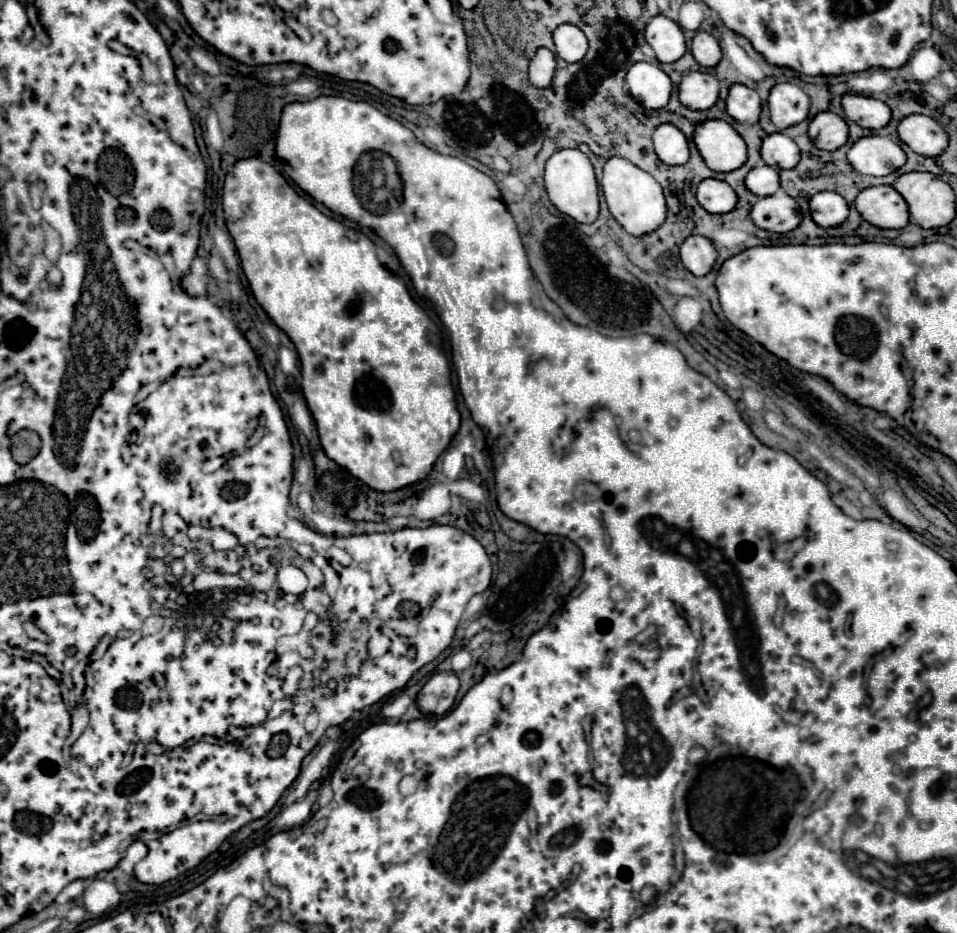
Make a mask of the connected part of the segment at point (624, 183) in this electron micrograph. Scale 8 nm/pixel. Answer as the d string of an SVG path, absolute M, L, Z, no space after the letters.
M609 158L603 168L603 180L601 190L605 196L605 202L613 214L613 218L631 234L631 236L643 236L653 230L657 230L665 218L667 218L667 206L665 196L657 180L647 174L645 170L637 168L625 158Z

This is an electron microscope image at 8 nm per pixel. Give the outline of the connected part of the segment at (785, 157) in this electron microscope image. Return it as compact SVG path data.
M777 132L763 140L761 158L765 160L767 166L775 170L789 170L797 166L797 162L801 160L801 152L789 136Z

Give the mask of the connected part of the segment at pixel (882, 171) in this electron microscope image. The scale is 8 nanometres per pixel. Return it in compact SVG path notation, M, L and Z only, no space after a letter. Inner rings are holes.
M865 136L851 146L847 160L859 174L887 176L899 170L907 162L907 156L901 146L889 138Z

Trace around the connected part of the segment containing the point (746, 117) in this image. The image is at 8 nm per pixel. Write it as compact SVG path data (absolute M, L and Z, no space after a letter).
M735 84L729 90L727 98L727 112L733 116L737 122L747 122L747 124L757 124L761 116L761 98L755 90Z

